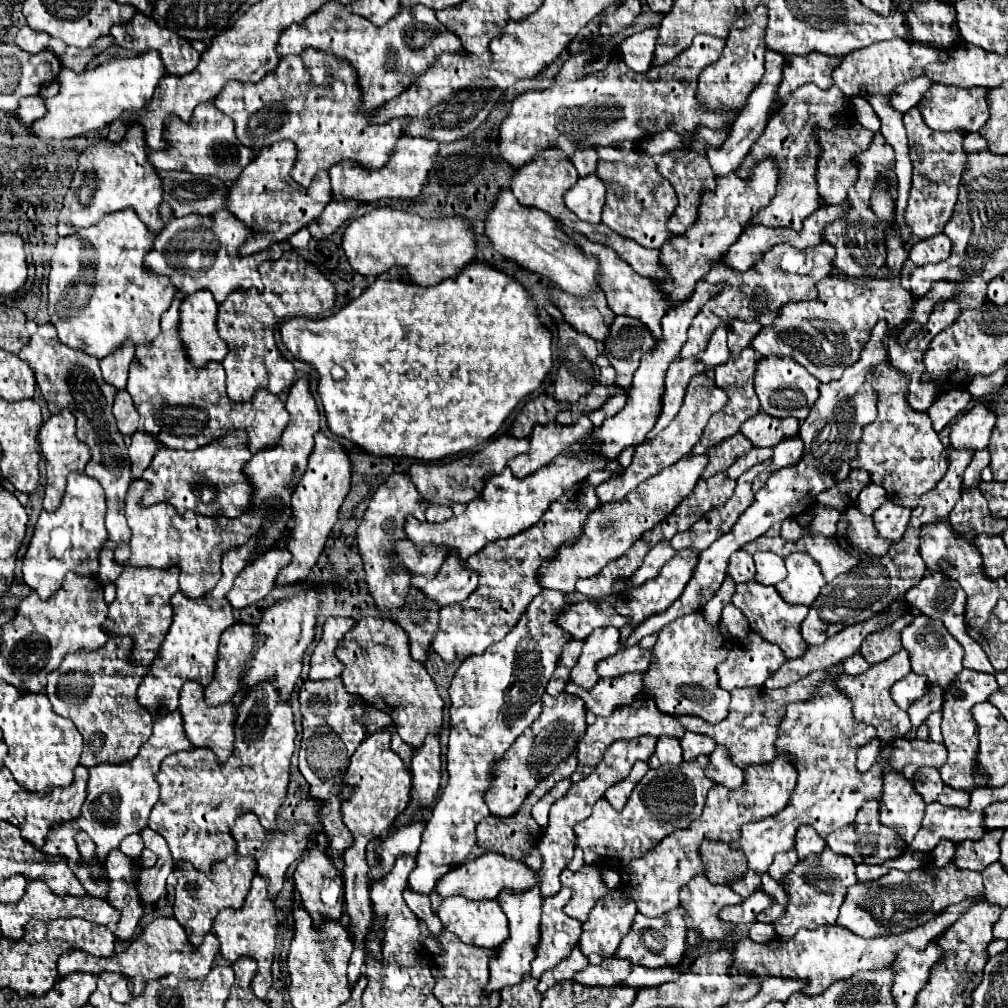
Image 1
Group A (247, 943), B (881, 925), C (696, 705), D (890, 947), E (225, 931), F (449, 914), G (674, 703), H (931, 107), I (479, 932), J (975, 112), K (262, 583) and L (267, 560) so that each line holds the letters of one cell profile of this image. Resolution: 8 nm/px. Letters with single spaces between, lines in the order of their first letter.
A E
B
C G
D
F I
H J
K L

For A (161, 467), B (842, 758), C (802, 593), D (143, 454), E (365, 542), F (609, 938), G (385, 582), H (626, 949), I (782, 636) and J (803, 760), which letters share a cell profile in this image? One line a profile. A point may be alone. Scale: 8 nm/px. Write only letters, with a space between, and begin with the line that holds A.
A
B J
C
D
E G
F
H
I

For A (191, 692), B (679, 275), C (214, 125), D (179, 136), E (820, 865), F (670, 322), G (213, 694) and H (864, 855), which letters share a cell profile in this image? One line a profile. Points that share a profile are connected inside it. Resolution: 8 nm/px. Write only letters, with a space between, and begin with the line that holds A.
A
B
C D
E
F
G
H

